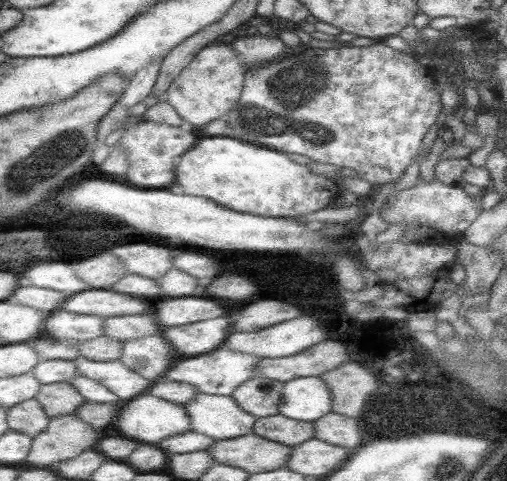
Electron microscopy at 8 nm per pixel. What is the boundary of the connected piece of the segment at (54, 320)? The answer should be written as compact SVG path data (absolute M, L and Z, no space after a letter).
M58 309L49 313L43 320L39 336L83 342L101 336L101 326L103 326L101 317L73 314Z

